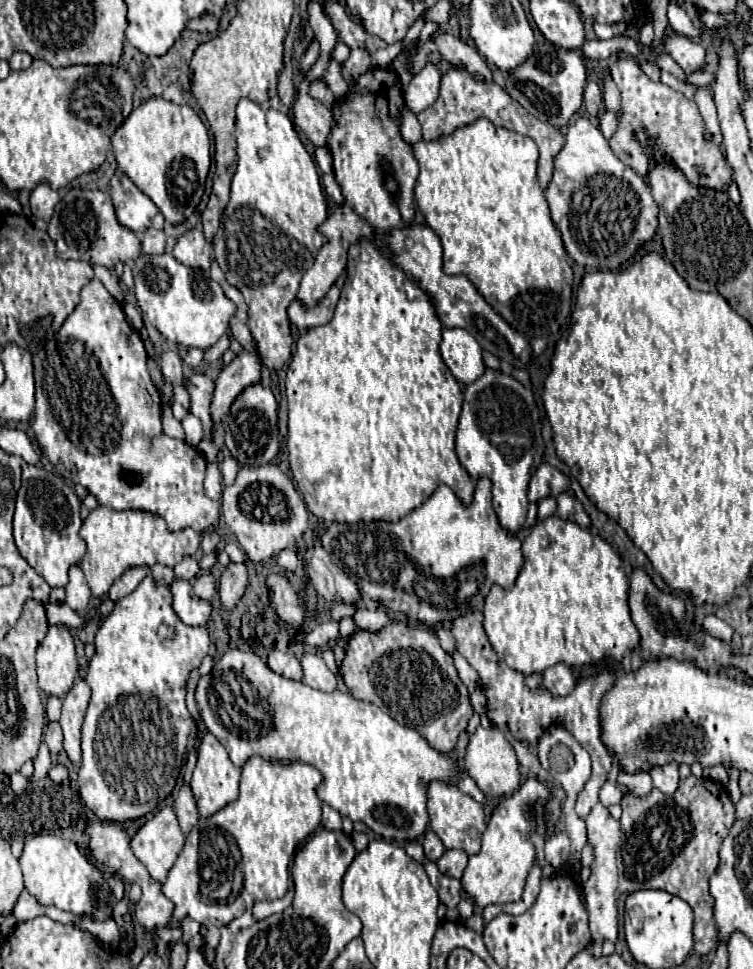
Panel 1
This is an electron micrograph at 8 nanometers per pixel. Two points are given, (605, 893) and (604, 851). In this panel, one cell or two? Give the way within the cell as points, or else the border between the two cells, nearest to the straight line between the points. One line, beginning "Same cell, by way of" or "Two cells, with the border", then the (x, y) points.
Same cell, by way of (601, 872)

